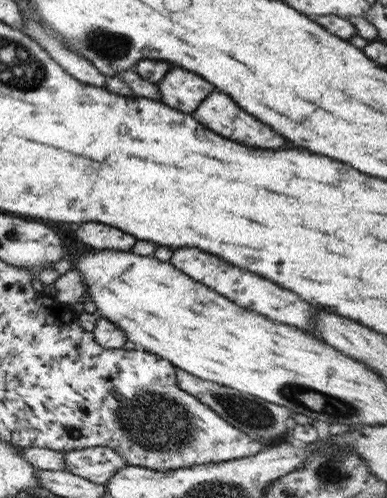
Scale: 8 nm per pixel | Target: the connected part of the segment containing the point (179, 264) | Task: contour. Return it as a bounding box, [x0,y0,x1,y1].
[168,247,313,333]

